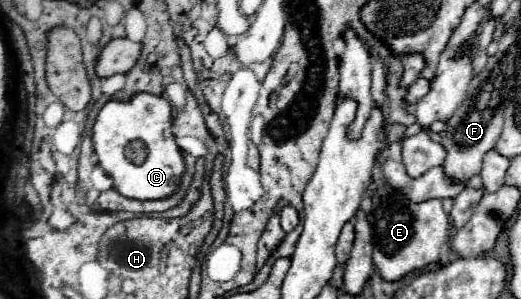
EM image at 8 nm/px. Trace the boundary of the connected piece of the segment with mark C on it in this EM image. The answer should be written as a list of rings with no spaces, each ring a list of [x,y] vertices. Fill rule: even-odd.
[[[139,93],[131,101],[109,101],[99,111],[97,121],[93,125],[95,153],[99,157],[99,165],[113,179],[115,189],[123,197],[155,201],[167,199],[177,191],[177,177],[183,177],[185,173],[185,159],[179,145],[175,143],[171,125],[171,105],[163,97],[151,93]],[[133,141],[141,141],[145,145],[147,155],[141,163],[133,163],[129,157],[129,145]]]

